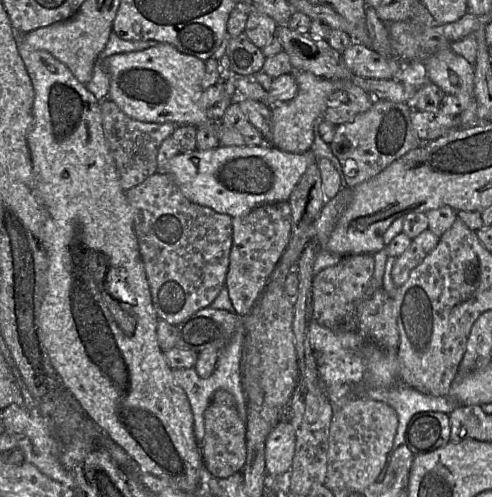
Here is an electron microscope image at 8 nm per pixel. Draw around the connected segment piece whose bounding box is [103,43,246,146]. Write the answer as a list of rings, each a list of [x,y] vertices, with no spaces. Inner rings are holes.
[[[159,43],[155,47],[140,51],[113,54],[103,60],[103,66],[110,77],[108,98],[127,116],[142,122],[165,123],[176,125],[193,125],[199,127],[204,124],[214,124],[215,135],[221,146],[244,146],[243,136],[235,129],[224,126],[221,120],[211,120],[200,107],[203,94],[201,80],[205,74],[205,62],[195,56],[179,52],[168,43]]]

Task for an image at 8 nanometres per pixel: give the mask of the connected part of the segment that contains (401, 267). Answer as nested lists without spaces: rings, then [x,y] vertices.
[[[426,229],[412,239],[409,248],[397,259],[392,270],[392,279],[397,287],[403,286],[415,269],[437,246],[440,238],[430,229]]]

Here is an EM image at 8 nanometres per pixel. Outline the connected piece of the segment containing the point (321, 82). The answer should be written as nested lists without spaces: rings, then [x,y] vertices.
[[[292,71],[292,74],[298,85],[298,92],[293,99],[271,106],[271,138],[266,144],[284,152],[301,154],[311,149],[314,141],[314,122],[323,119],[333,92],[345,91],[348,104],[358,114],[367,112],[375,101],[373,96],[351,81],[329,80],[305,71]]]

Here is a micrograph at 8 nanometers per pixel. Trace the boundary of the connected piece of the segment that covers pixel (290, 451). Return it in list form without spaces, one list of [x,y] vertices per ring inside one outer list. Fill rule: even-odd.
[[[278,422],[266,440],[267,475],[278,476],[291,469],[295,446],[296,436],[291,422]]]

